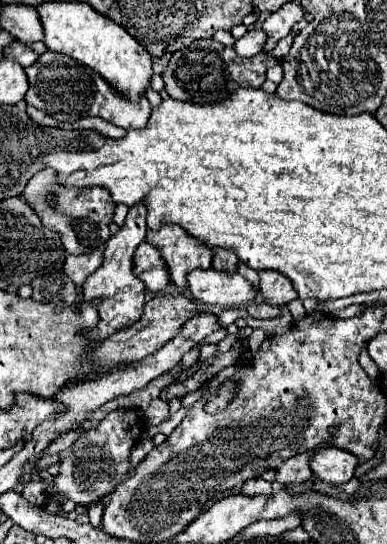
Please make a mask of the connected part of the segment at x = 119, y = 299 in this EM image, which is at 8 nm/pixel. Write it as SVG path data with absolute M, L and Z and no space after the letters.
M138 202L136 206L130 208L124 226L106 242L104 250L104 264L84 282L82 300L90 298L100 298L100 326L96 326L90 332L90 338L94 340L106 340L114 332L134 324L142 316L142 306L144 306L144 292L146 286L140 282L140 278L134 276L134 252L140 242L146 240L146 206L144 202Z

